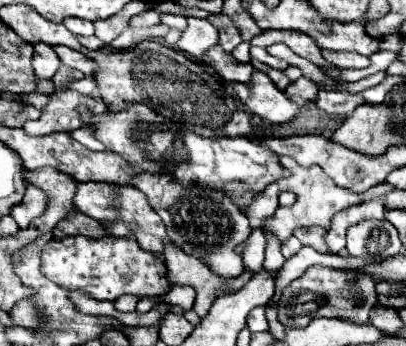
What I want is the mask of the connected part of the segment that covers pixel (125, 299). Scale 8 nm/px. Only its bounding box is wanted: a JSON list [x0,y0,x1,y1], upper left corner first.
[115,295,139,312]

